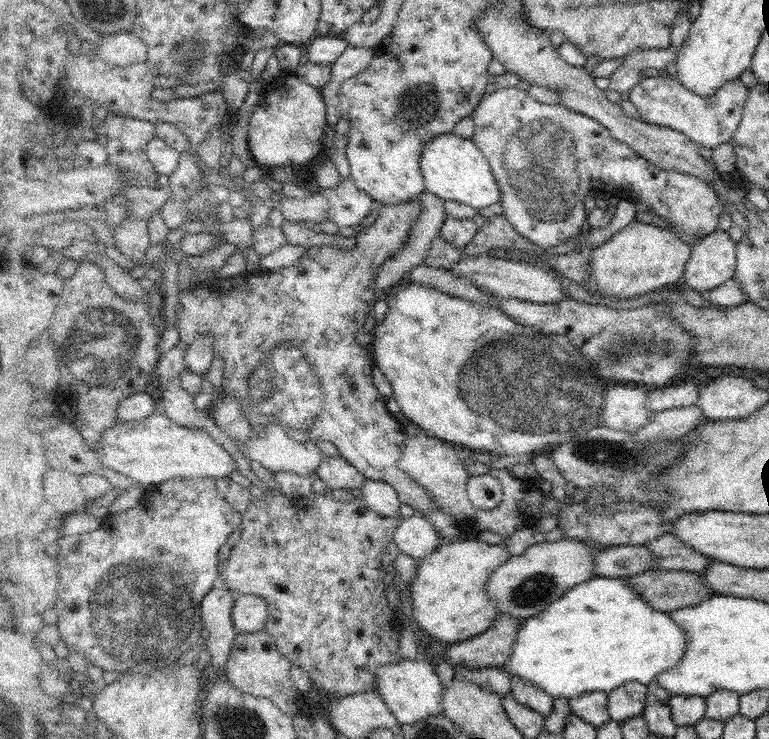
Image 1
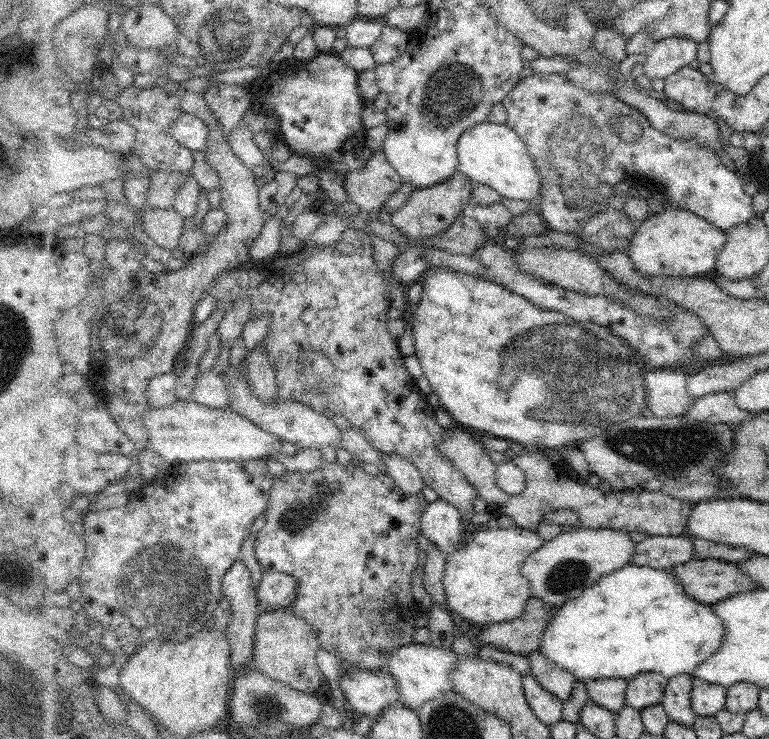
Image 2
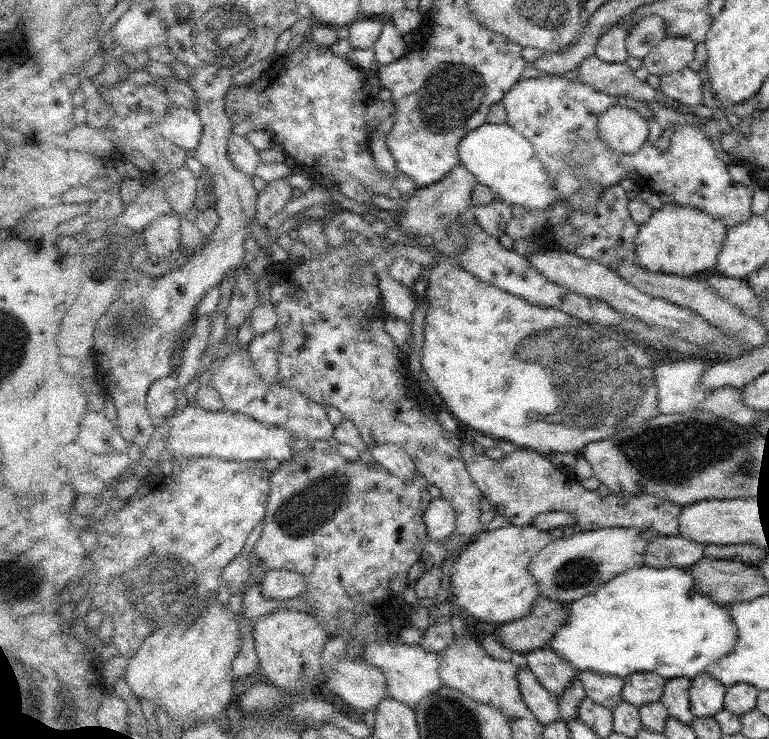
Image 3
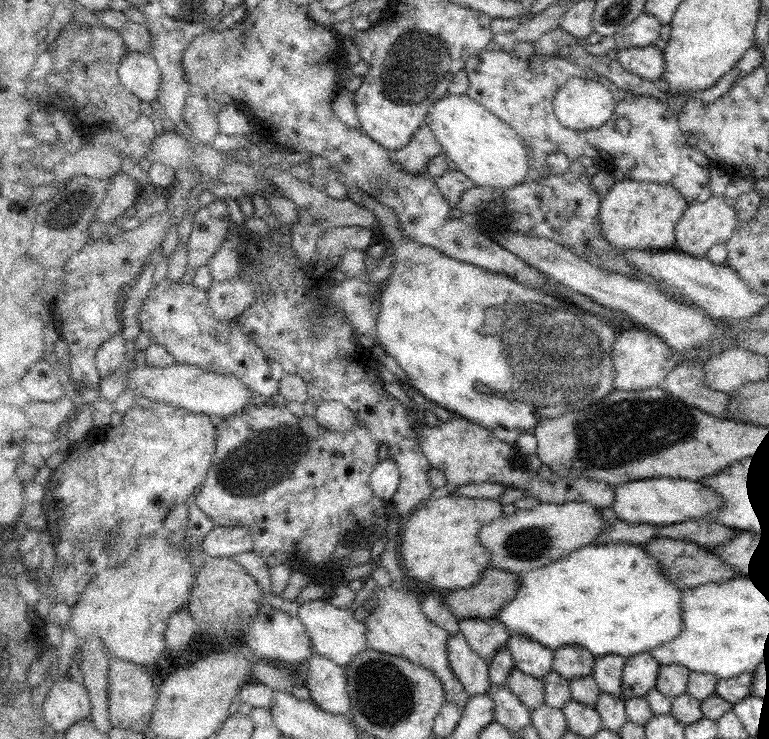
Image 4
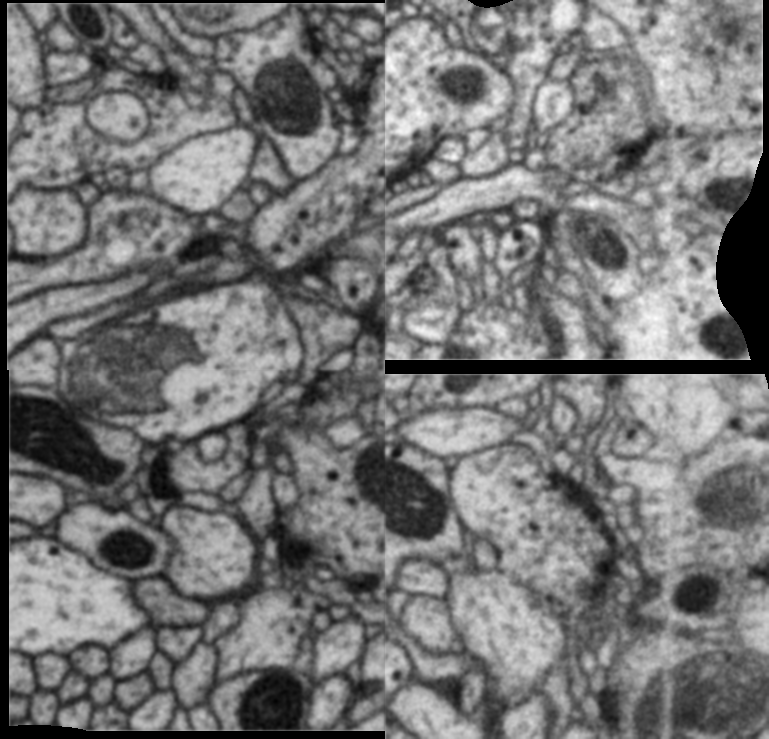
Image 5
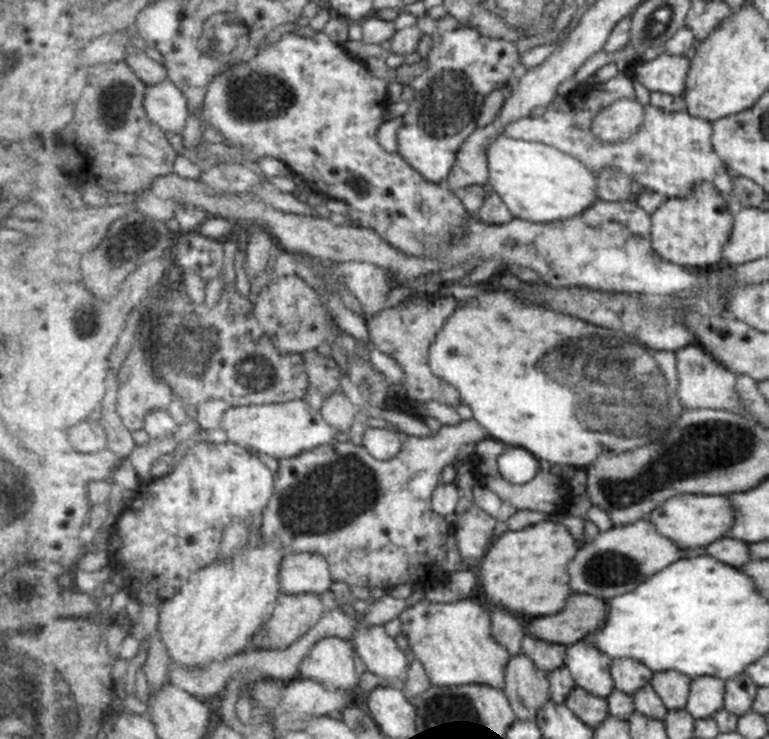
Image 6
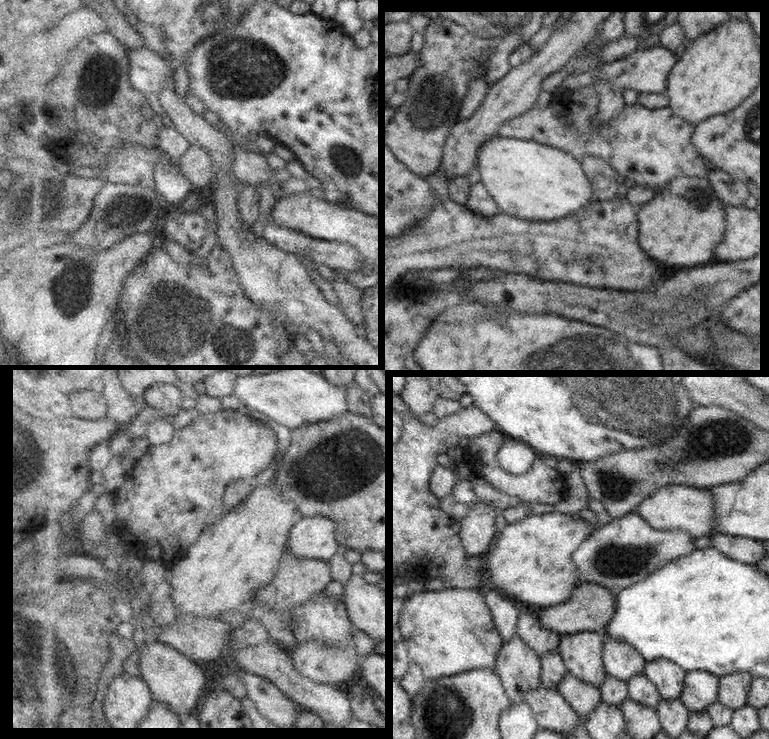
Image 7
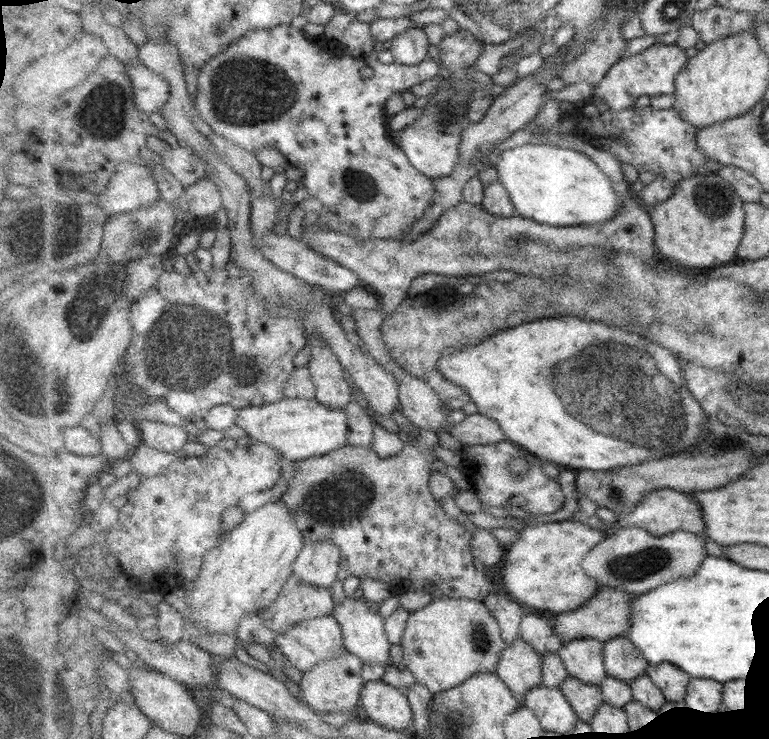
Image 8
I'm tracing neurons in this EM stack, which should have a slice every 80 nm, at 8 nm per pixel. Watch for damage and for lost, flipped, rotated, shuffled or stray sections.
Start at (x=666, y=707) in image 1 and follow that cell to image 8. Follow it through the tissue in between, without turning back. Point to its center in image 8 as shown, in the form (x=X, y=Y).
(x=675, y=683)

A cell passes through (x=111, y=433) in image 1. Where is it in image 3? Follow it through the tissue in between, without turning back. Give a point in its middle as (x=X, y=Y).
(x=195, y=432)

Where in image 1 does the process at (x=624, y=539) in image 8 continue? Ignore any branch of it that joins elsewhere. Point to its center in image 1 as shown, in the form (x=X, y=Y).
(x=529, y=585)

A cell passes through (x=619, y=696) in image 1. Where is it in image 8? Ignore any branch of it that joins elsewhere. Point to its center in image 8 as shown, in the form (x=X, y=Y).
(x=624, y=660)

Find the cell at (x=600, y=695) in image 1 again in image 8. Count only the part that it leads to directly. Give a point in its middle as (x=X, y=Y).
(x=584, y=659)

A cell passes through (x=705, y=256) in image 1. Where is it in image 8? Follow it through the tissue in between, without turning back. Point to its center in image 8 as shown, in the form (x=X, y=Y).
(x=766, y=229)

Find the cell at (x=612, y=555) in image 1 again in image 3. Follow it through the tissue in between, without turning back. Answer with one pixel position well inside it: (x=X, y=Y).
(x=666, y=552)

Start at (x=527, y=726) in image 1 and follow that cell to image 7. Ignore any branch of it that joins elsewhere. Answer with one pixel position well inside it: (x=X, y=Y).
(x=519, y=667)

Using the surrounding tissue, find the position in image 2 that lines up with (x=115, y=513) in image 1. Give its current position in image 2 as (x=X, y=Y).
(x=141, y=491)

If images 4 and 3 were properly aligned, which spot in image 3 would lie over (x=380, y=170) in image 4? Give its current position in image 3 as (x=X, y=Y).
(x=421, y=205)

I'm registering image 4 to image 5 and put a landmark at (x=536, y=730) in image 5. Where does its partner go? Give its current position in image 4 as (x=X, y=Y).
(x=110, y=680)

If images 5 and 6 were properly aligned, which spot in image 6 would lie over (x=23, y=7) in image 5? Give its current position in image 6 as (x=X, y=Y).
(x=715, y=18)

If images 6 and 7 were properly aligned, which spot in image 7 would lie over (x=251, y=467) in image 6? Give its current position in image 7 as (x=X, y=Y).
(x=254, y=435)

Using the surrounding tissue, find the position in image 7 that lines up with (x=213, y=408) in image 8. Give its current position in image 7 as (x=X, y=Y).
(x=217, y=375)

